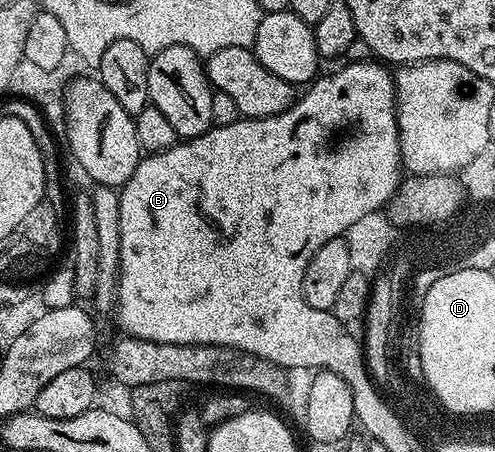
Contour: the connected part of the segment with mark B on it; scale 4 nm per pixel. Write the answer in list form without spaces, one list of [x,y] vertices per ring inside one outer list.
[[[352,59],[349,65],[317,76],[295,98],[292,106],[273,117],[249,117],[229,125],[213,125],[202,135],[177,140],[174,147],[161,153],[141,156],[134,175],[119,190],[120,227],[120,276],[116,278],[116,303],[114,318],[120,324],[120,333],[146,339],[154,343],[178,343],[179,345],[221,345],[227,349],[239,349],[271,365],[279,365],[285,371],[328,369],[328,341],[340,341],[338,337],[348,333],[320,333],[320,319],[329,310],[310,307],[302,295],[302,275],[306,275],[306,263],[314,259],[314,251],[330,239],[344,237],[347,230],[367,213],[381,212],[395,195],[402,180],[400,160],[400,132],[396,126],[396,82],[387,64],[376,59]]]

